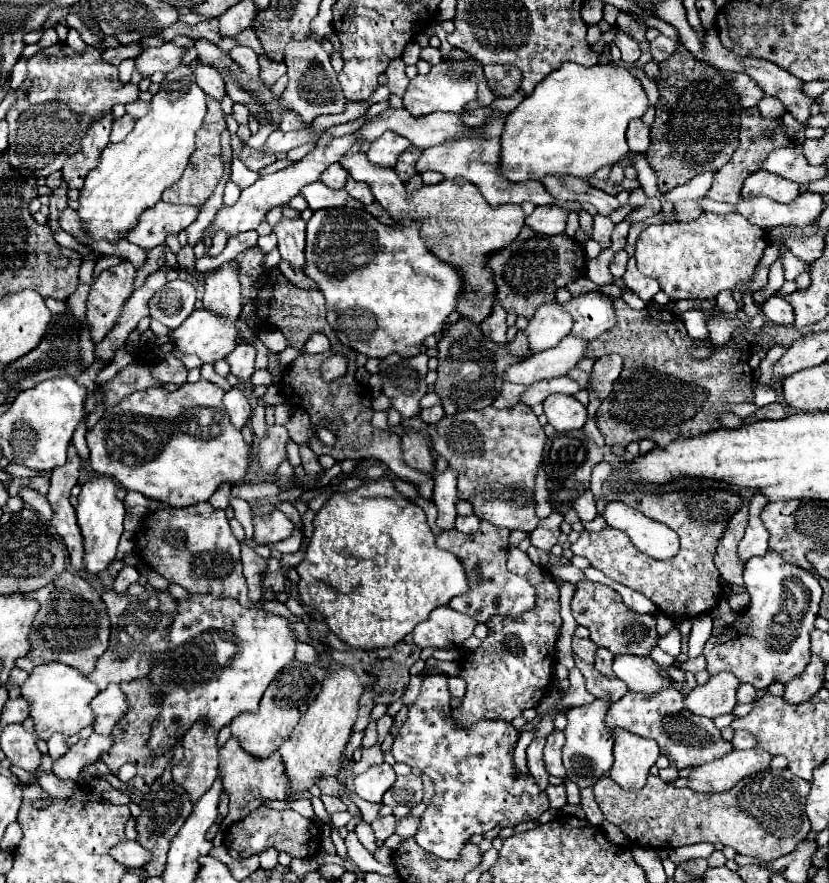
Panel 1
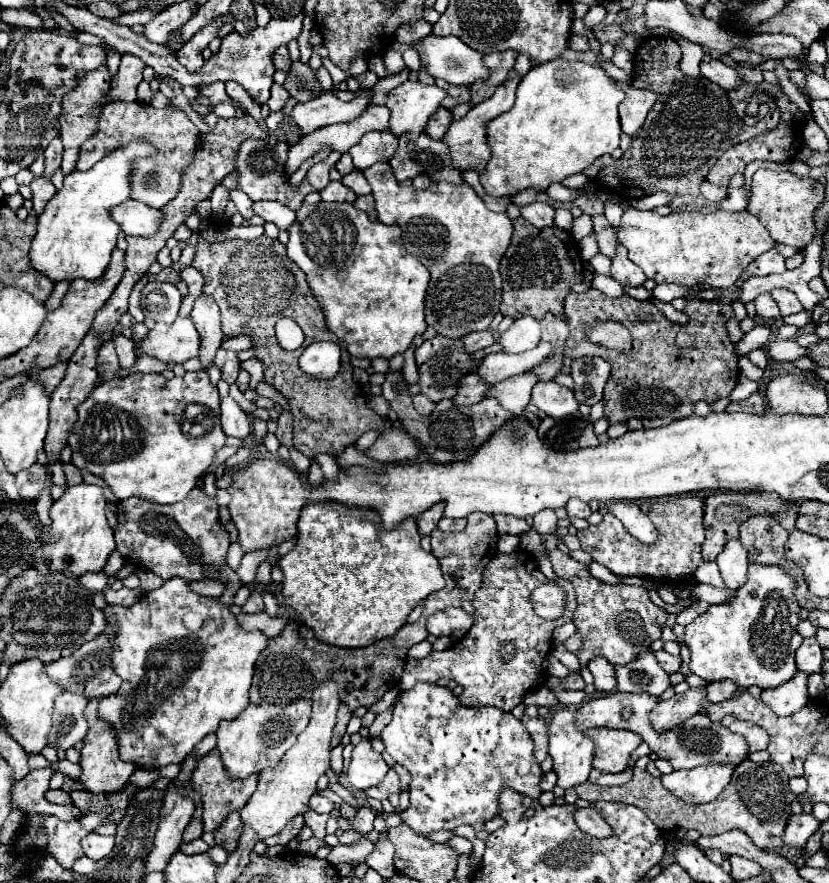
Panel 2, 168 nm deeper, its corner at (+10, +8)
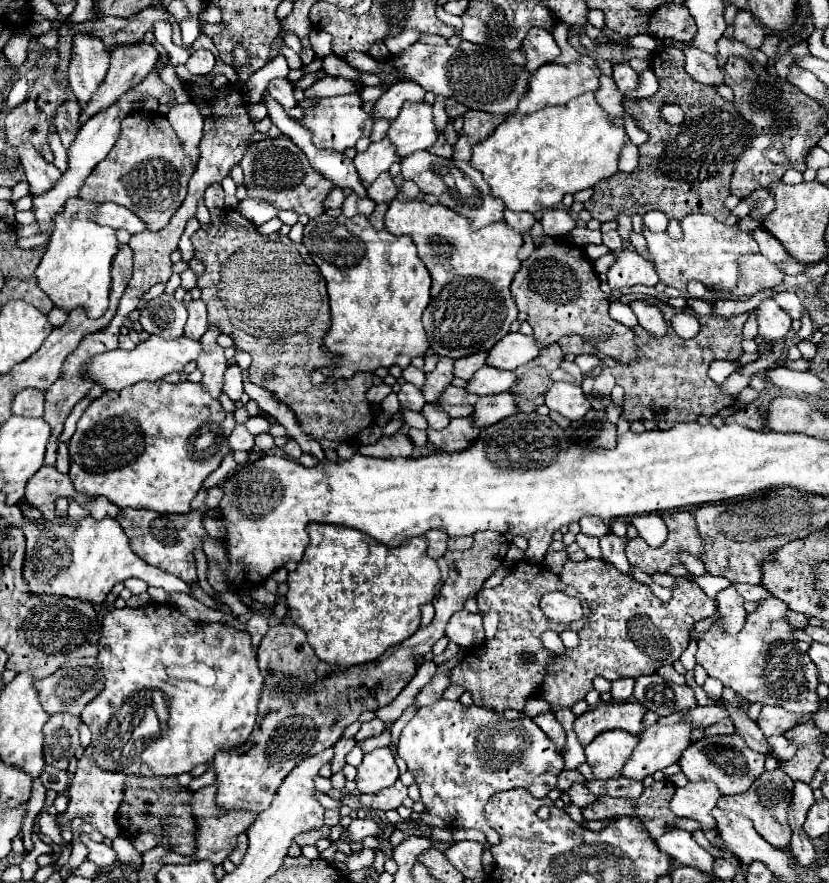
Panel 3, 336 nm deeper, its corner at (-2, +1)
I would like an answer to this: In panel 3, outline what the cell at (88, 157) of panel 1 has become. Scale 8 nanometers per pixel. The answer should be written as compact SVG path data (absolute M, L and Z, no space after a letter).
M77 32L73 36L73 52L69 62L69 84L79 98L81 108L91 94L99 88L109 68L109 52L101 38L89 32Z

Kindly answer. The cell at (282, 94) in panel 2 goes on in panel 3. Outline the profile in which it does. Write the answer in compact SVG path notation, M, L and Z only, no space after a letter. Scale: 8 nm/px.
M275 78L269 82L269 94L273 100L281 102L283 108L293 108L297 100L293 98L293 84L287 78Z

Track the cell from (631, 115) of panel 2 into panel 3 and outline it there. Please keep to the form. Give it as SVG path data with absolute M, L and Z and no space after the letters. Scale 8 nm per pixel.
M621 62L621 64L615 64L613 66L613 80L617 82L619 90L625 94L627 90L631 90L631 88L637 86L639 74L627 62Z

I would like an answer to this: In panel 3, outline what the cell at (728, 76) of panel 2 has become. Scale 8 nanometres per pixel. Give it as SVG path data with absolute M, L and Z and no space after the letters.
M683 48L683 52L685 52L685 70L691 74L691 78L707 86L723 84L725 70L717 66L717 58L711 58L709 54L697 48Z

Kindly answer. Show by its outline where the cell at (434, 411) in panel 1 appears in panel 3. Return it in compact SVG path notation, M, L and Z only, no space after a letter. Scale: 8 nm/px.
M425 404L425 408L423 408L423 416L427 418L429 426L435 428L435 430L439 430L439 428L447 428L447 424L449 424L449 420L451 420L451 418L443 412L443 408L441 408L441 406L435 406L435 404Z

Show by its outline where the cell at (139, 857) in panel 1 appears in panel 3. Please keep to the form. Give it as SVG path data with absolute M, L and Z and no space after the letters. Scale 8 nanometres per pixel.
M85 834L81 836L81 840L83 840L83 844L87 846L87 850L89 850L89 860L91 862L95 862L97 866L111 866L115 860L117 860L117 854L115 854L115 850L111 848L111 846L107 846L107 844L97 844L97 842L93 842L93 840L89 840Z

